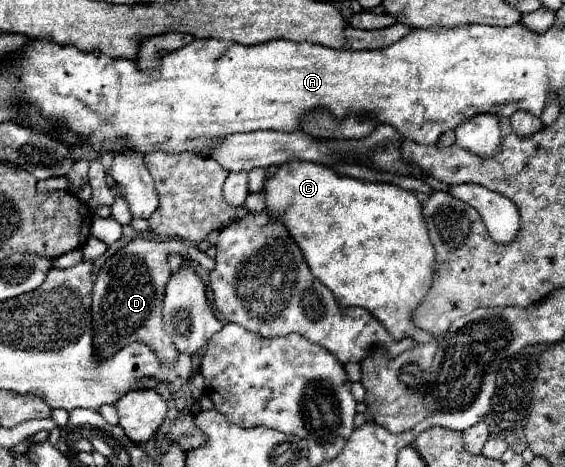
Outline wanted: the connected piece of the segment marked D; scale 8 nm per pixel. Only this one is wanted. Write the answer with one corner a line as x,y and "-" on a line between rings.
143,237
133,239
127,247
117,251
111,259
101,267
95,287
93,287
93,333
95,345
103,357
113,355
123,345
133,341
145,341
157,357
161,357
163,365
171,365
177,357
177,349
171,337
163,329
161,319
161,301
165,293
165,281
169,279
169,263
167,255
175,251
185,255
187,259
195,259
207,271
215,269
215,261
199,251
195,245
187,245
185,241
169,239
169,241
149,241

